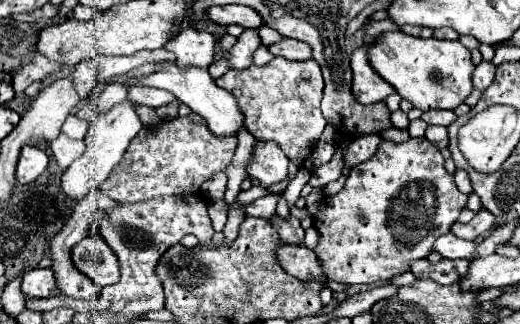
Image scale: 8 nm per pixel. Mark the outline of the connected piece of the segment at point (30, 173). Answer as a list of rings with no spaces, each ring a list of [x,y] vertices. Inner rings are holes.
[[[25,145],[21,149],[21,157],[17,165],[17,181],[19,183],[35,181],[47,169],[47,165],[49,165],[49,157],[39,147]]]

